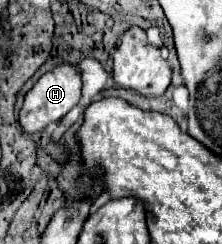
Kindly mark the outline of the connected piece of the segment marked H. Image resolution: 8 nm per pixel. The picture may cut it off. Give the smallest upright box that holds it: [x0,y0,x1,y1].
[20,64,82,134]

